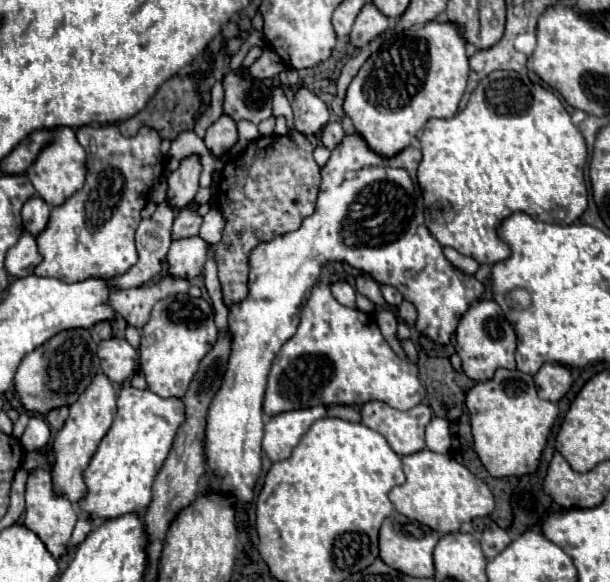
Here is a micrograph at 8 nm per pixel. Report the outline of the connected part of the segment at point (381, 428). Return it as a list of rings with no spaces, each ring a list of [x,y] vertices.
[[[372,401],[372,403],[366,403],[362,407],[362,423],[366,427],[378,431],[380,435],[384,435],[386,441],[388,441],[388,445],[400,457],[412,455],[412,453],[422,451],[426,447],[426,443],[424,443],[424,429],[430,423],[430,419],[432,419],[432,409],[428,405],[424,405],[424,403],[420,403],[420,405],[416,405],[416,407],[408,409],[408,411],[398,411],[398,409],[386,405],[382,401]]]

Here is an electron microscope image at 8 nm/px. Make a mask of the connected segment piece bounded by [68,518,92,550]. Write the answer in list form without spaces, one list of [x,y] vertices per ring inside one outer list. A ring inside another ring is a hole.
[[[86,518],[80,519],[74,528],[71,539],[68,543],[68,550],[72,550],[73,547],[81,543],[91,531],[92,521]]]

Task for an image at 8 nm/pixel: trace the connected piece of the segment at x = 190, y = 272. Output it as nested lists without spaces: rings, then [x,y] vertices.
[[[200,235],[174,239],[166,259],[170,275],[182,279],[198,277],[204,271],[208,255],[210,255],[210,243],[206,243]]]

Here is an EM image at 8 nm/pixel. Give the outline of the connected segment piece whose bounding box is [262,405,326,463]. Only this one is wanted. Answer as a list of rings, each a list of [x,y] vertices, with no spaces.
[[[324,405],[274,415],[264,425],[264,439],[262,439],[264,453],[274,463],[288,459],[292,449],[300,441],[300,437],[308,431],[308,427],[322,417],[326,417],[326,407]]]

